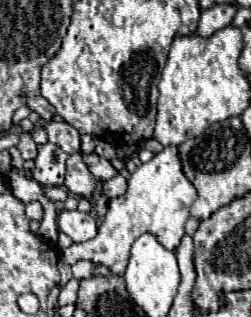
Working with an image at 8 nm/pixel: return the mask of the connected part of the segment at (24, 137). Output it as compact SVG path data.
M20 133L20 141L18 141L18 151L22 155L22 159L34 159L36 157L36 143L32 139L30 133Z

